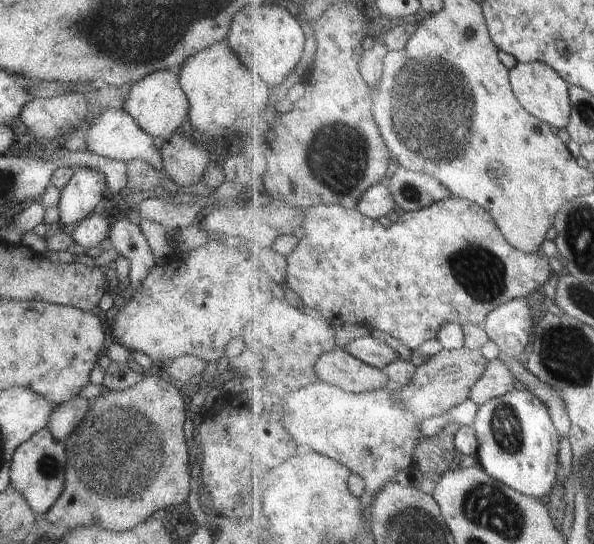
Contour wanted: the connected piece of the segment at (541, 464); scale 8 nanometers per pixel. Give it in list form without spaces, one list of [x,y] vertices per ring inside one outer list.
[[[514,390],[503,397],[492,399],[486,405],[481,405],[473,426],[464,425],[456,433],[455,445],[462,454],[477,456],[478,464],[482,465],[489,475],[522,494],[539,499],[548,496],[556,484],[558,452],[560,452],[559,433],[549,408],[532,391]]]

